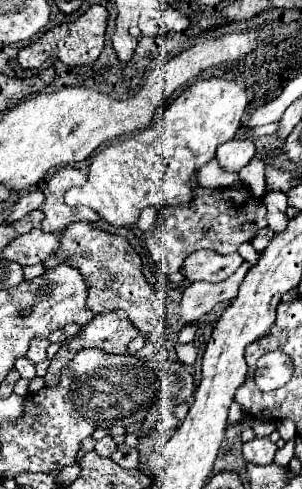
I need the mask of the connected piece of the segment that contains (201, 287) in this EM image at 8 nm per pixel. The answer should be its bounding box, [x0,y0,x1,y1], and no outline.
[181,263,251,323]

